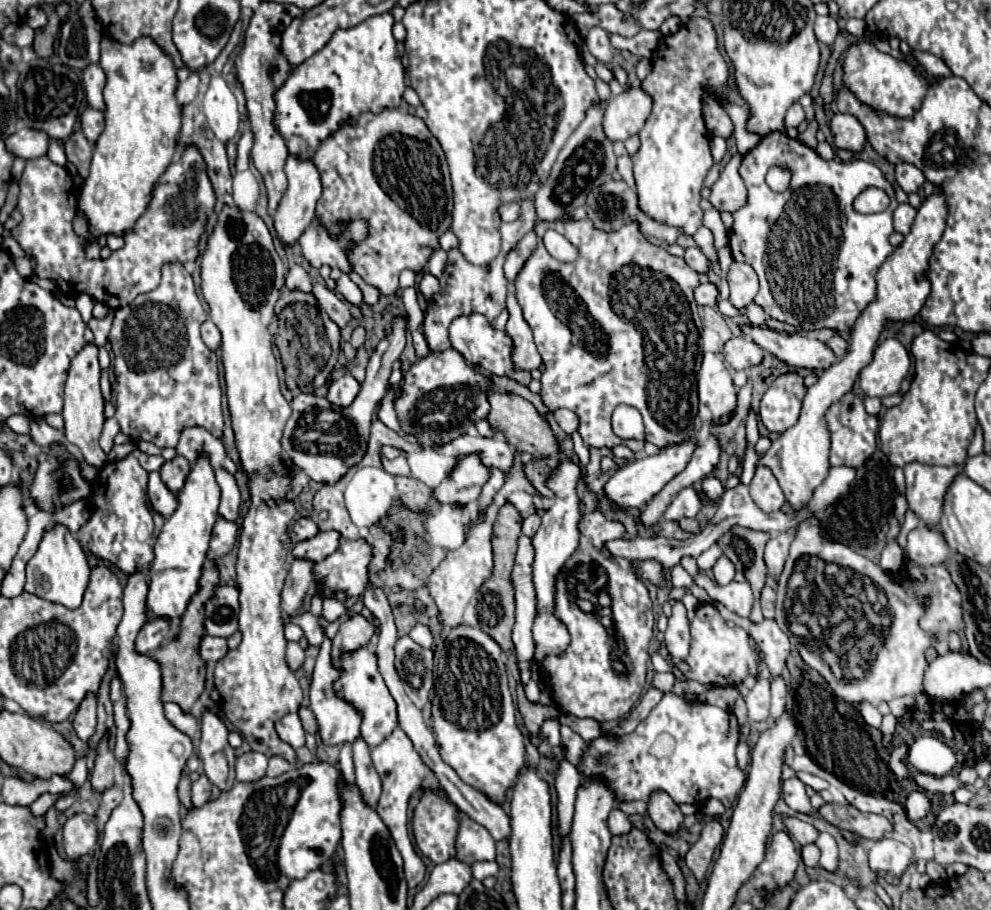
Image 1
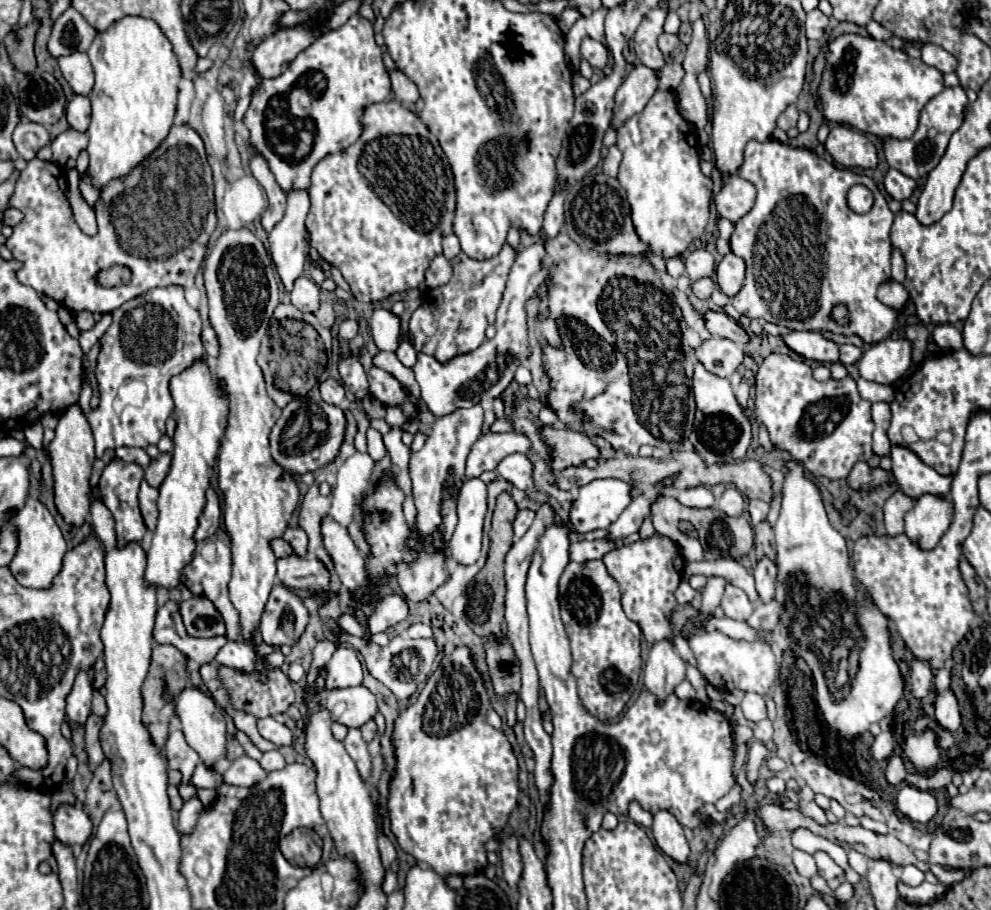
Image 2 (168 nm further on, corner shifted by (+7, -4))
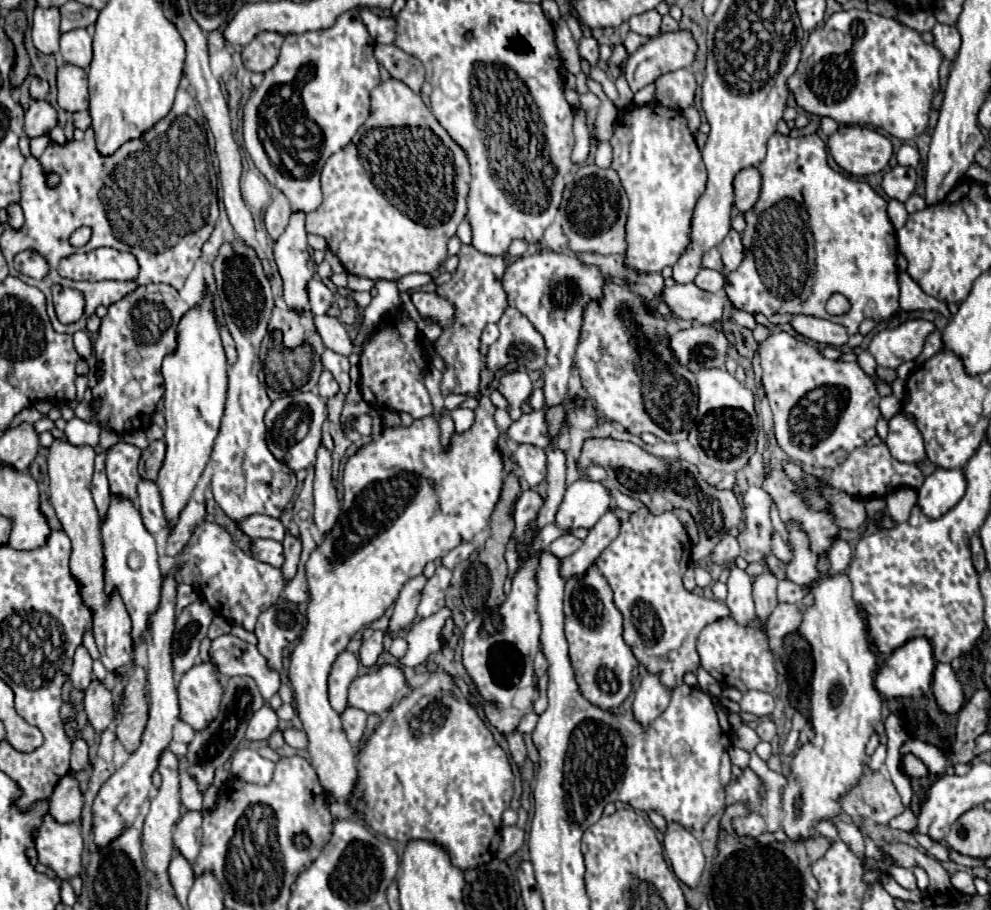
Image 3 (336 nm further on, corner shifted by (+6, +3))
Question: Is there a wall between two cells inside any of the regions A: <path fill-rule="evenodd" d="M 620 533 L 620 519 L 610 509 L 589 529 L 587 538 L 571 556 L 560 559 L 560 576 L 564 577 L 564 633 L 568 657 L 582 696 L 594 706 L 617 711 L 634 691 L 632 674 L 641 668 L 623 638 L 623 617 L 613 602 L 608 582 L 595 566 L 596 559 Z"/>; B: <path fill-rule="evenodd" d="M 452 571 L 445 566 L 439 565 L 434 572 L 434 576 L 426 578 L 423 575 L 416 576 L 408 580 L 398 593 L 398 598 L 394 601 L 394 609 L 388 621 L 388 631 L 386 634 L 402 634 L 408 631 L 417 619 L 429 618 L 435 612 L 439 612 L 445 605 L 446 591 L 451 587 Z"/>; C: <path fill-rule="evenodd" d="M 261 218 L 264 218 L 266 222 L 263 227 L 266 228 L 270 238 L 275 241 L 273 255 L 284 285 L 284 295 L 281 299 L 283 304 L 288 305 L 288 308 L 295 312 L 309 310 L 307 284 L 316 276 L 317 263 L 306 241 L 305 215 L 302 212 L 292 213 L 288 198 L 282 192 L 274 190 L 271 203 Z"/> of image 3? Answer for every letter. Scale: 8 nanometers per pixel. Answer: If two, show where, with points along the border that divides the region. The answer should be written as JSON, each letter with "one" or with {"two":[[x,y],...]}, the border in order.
{"A":{"two":[[594,565],[584,573],[564,580]]},"B":{"two":[[427,579],[421,588],[419,602],[416,607],[416,615],[418,617]]},"C":{"two":[[293,213],[289,217],[284,230],[274,240]]}}

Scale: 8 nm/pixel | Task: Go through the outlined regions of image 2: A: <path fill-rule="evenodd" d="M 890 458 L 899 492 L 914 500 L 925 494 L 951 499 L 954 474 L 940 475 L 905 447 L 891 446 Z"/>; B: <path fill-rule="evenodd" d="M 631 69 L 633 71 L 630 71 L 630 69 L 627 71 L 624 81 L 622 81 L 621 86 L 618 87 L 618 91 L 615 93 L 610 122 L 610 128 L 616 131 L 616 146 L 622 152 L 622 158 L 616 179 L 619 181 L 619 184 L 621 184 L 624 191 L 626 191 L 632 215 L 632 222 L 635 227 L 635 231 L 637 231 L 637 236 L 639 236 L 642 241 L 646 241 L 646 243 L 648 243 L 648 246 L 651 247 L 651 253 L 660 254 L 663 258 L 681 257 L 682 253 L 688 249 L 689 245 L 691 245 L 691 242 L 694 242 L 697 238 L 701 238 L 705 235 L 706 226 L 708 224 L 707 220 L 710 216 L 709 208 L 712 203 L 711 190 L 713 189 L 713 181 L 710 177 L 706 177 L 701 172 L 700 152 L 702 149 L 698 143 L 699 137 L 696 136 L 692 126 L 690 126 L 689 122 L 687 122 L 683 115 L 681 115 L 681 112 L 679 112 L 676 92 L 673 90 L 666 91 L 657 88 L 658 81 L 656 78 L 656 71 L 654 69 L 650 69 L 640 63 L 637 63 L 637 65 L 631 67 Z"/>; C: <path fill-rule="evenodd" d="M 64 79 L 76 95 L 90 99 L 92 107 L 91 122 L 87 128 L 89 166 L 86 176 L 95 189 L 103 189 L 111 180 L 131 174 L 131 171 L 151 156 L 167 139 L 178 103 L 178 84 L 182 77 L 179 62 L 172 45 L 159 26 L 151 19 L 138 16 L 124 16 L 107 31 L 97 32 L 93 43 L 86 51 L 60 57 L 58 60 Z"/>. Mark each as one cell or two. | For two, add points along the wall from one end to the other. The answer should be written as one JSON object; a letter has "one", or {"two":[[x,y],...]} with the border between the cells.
{"A":"one","B":{"two":[[657,88],[642,109],[632,115],[617,131]]},"C":{"two":[[86,53],[93,72],[93,86],[88,96]]}}

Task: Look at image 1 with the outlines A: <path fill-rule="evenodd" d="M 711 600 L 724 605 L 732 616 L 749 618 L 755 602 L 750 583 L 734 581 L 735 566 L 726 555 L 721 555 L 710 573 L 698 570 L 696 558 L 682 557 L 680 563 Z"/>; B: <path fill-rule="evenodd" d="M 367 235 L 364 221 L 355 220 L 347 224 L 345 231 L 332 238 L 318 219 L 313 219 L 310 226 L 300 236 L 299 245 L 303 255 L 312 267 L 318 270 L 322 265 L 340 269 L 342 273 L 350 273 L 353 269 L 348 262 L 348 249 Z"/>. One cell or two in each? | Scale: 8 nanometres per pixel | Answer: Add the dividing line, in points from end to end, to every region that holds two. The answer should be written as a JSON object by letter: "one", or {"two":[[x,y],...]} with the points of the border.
{"A":{"two":[[710,573],[711,577],[720,585],[726,584],[732,579]]},"B":"one"}

